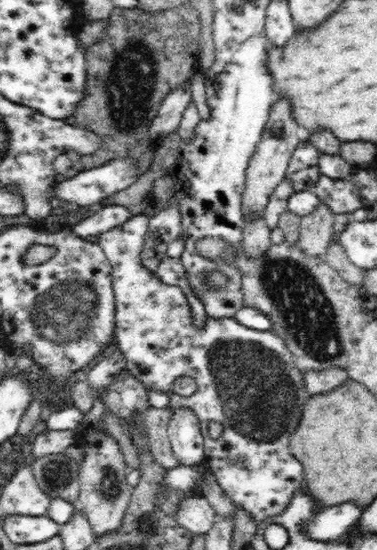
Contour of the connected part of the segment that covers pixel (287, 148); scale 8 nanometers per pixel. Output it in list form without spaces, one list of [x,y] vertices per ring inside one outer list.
[[[277,102],[271,110],[262,139],[255,148],[254,156],[251,156],[246,170],[246,191],[241,196],[242,216],[245,222],[257,215],[263,215],[269,204],[269,196],[283,182],[285,172],[290,167],[291,155],[299,144],[299,128],[289,114],[289,106],[283,102]]]

